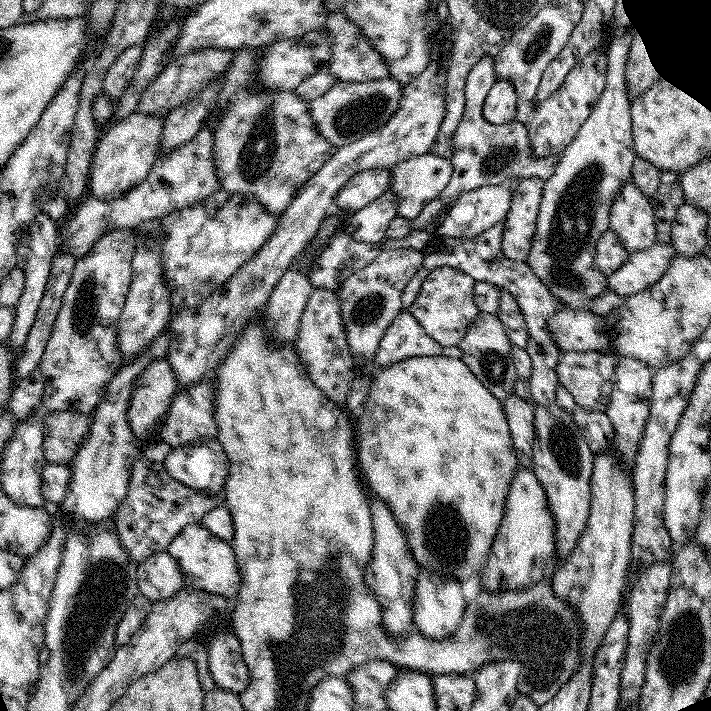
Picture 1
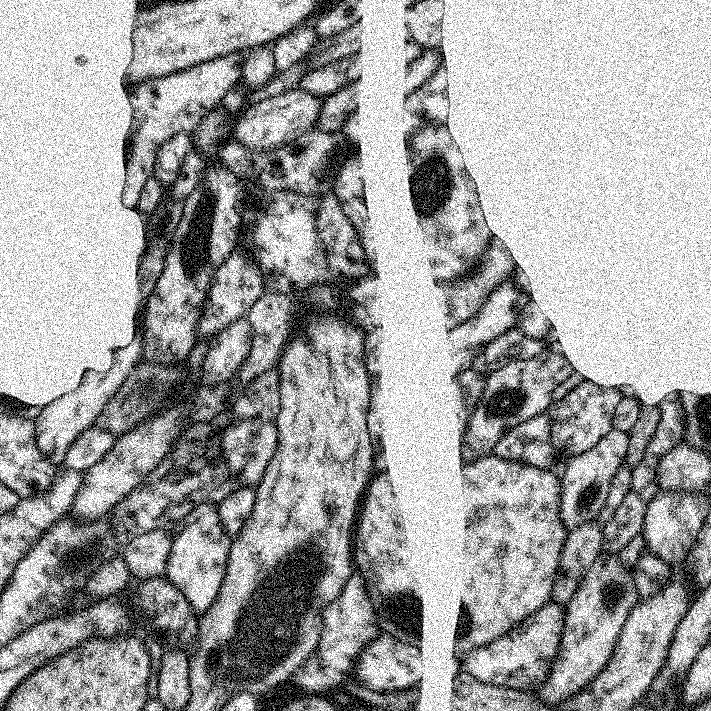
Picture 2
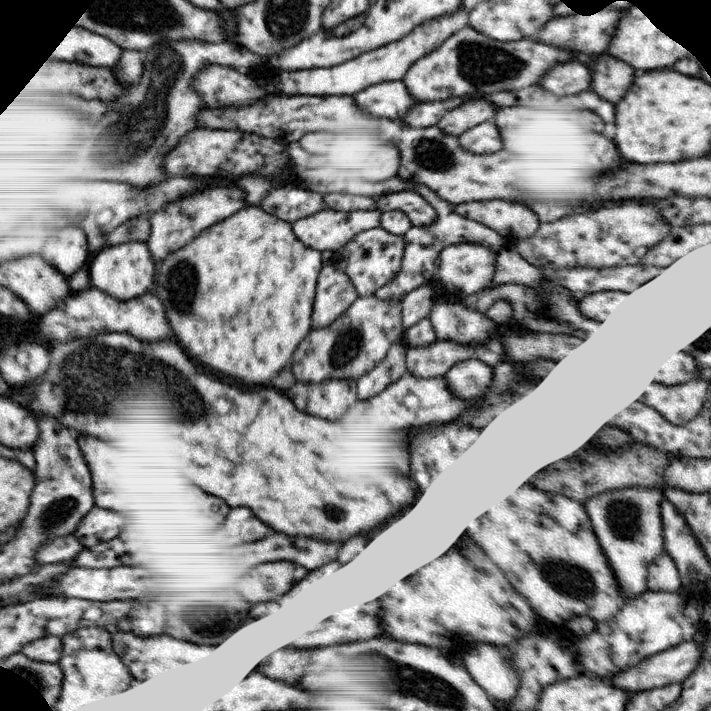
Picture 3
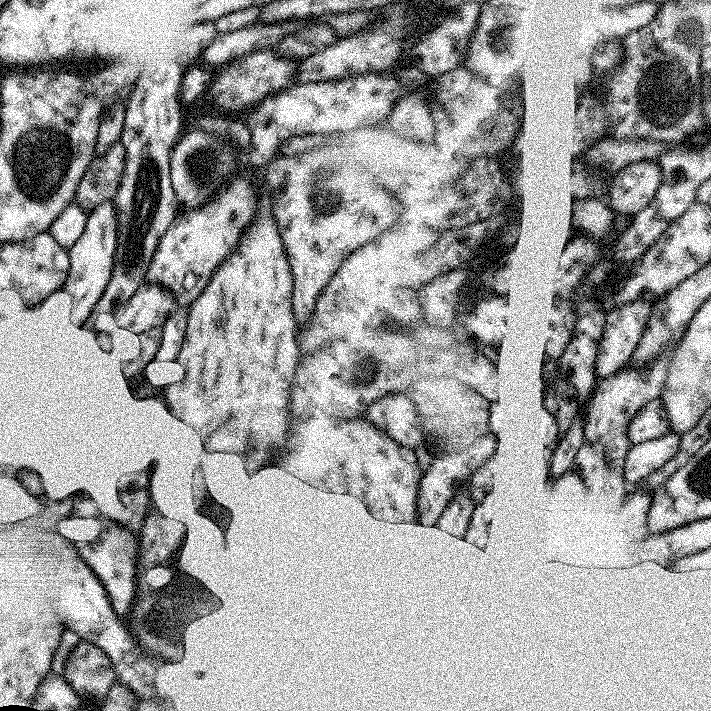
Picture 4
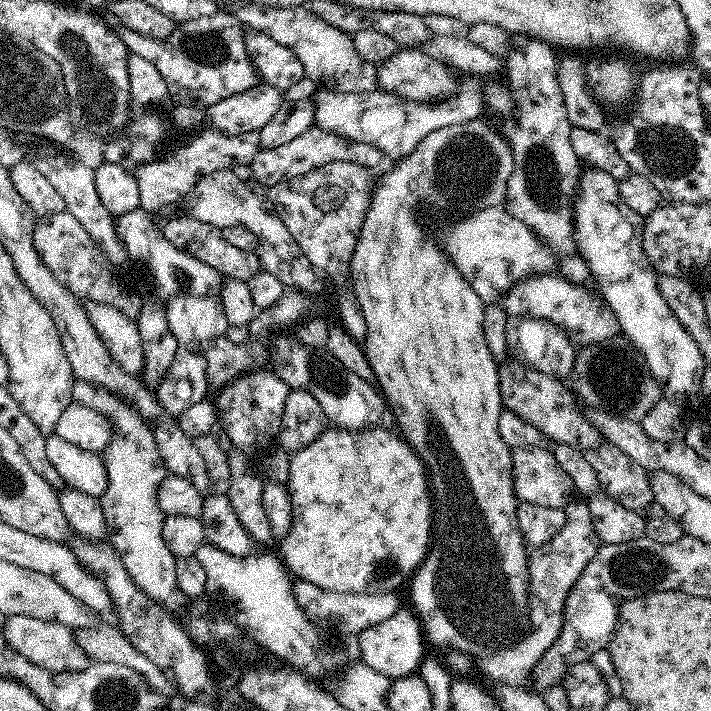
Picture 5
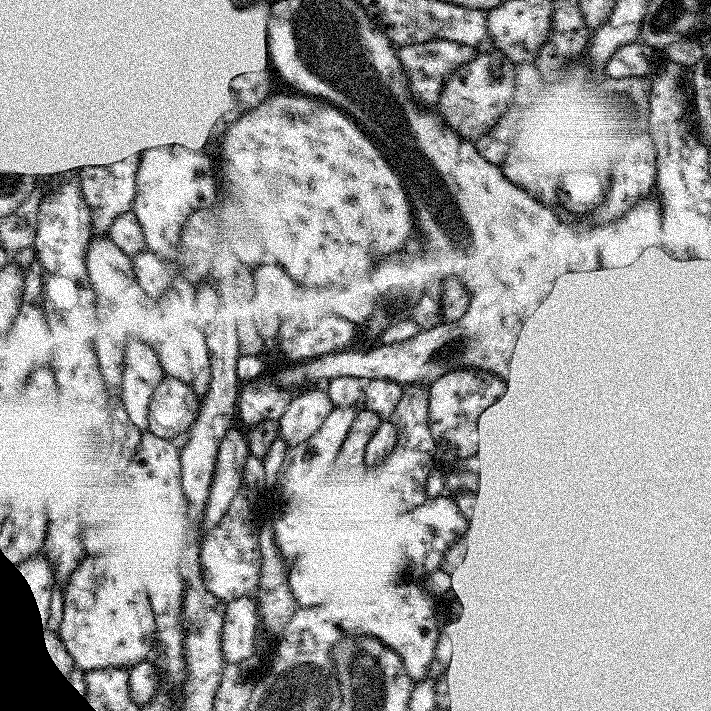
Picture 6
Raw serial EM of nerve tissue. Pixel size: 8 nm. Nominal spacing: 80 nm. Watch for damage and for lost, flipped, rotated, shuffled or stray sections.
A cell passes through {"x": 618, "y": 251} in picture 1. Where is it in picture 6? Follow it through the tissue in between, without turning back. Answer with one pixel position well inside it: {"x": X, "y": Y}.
{"x": 171, "y": 411}

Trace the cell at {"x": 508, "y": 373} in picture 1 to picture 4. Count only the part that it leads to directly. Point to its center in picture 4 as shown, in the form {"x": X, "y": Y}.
{"x": 437, "y": 489}

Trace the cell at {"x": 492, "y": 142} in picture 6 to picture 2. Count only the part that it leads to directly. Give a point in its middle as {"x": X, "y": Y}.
{"x": 262, "y": 399}

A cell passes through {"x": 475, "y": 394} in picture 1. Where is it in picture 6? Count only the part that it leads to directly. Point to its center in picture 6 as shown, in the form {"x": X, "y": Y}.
{"x": 322, "y": 197}

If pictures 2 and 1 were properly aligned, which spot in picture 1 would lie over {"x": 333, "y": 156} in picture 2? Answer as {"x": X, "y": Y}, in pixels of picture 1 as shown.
{"x": 199, "y": 155}

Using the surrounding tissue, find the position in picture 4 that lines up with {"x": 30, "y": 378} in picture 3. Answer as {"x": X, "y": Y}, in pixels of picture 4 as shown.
{"x": 146, "y": 672}

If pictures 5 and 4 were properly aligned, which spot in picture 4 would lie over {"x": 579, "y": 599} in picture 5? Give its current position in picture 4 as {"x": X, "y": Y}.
{"x": 90, "y": 587}

